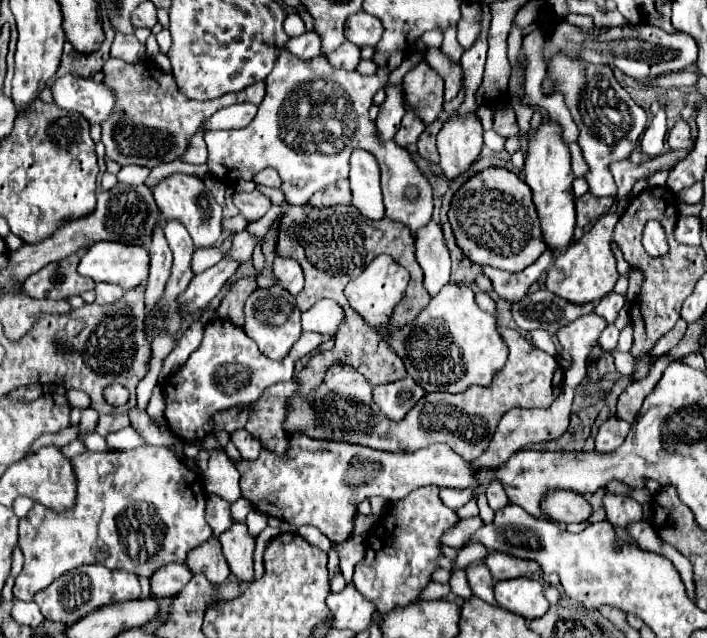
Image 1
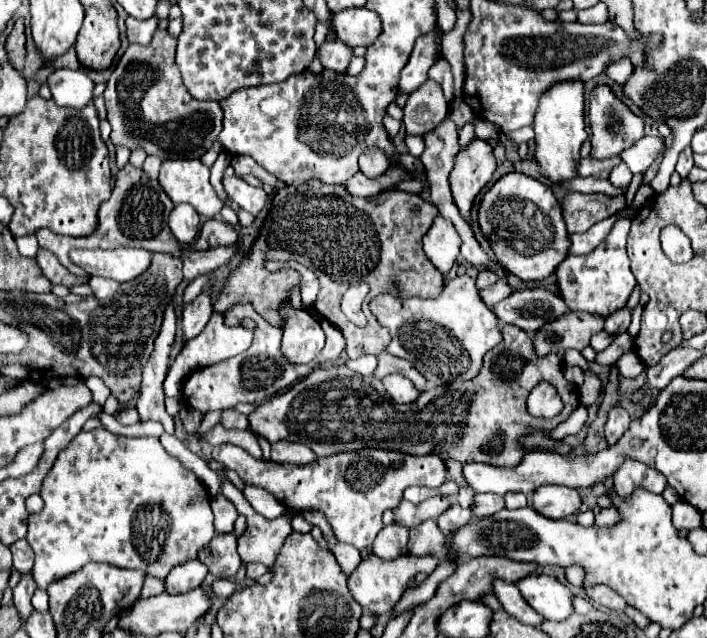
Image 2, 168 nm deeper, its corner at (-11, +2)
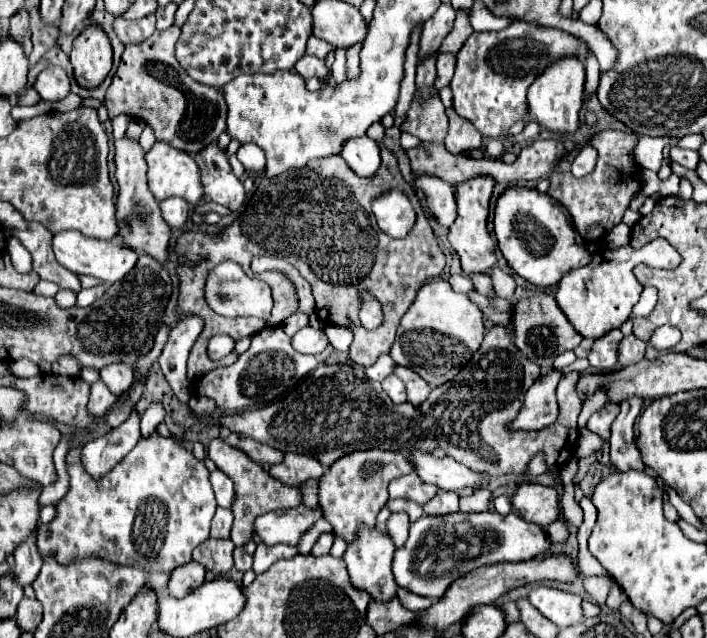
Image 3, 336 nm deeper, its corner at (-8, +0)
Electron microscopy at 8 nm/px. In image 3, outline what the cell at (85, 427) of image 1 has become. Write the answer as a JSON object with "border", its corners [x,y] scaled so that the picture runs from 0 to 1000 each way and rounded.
{"border":[[[160,571],[160,574],[151,574],[149,580],[140,583],[143,596],[149,599],[149,605],[163,618],[163,621],[171,621],[177,611],[185,608],[188,602],[188,583],[182,574],[177,571]]]}

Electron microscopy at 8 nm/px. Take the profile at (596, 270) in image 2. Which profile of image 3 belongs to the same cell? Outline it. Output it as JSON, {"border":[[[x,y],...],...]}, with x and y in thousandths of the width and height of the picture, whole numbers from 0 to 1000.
{"border":[[[924,376],[909,389],[898,392],[893,386],[878,389],[850,389],[839,398],[830,417],[802,426],[788,445],[788,476],[810,508],[810,514],[827,530],[850,530],[867,514],[876,514],[890,495],[904,470],[907,445],[893,426],[898,414],[915,414],[921,420],[958,420],[963,414],[963,398],[943,376]]]}

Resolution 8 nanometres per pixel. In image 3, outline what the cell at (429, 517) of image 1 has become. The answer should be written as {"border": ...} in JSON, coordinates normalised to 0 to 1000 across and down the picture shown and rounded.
{"border":[[[590,743],[564,746],[562,752],[556,752],[550,759],[550,777],[553,781],[581,784],[581,787],[590,787],[593,793],[604,790],[610,784],[610,777],[618,777],[618,768],[621,765],[612,765],[610,759],[601,759]]]}

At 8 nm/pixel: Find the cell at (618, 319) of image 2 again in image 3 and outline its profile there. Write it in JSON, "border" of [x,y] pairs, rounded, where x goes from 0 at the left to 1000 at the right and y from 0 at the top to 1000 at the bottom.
{"border":[[[876,514],[844,530],[836,545],[836,555],[833,555],[836,574],[844,580],[867,580],[873,574],[873,542],[876,542],[878,530],[881,530],[881,524]]]}

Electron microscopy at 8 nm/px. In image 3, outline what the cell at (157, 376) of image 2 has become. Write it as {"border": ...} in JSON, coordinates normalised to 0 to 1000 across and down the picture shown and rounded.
{"border":[[[188,643],[171,668],[157,671],[151,680],[123,693],[115,708],[117,730],[134,746],[157,737],[160,727],[165,727],[197,693],[197,661],[197,646]]]}

